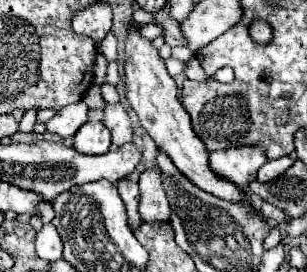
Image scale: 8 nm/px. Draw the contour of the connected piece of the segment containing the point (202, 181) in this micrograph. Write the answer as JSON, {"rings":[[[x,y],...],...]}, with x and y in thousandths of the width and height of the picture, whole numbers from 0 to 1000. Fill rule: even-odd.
{"rings":[[[433,103],[414,132],[414,169],[407,169],[407,279],[414,279],[414,375],[420,390],[446,412],[459,463],[485,485],[485,500],[505,515],[518,551],[531,551],[557,596],[570,596],[577,625],[603,640],[635,684],[655,699],[746,735],[746,743],[792,743],[798,713],[792,699],[765,691],[752,669],[733,669],[707,654],[674,596],[674,551],[661,522],[635,500],[622,478],[622,441],[603,397],[590,390],[577,360],[577,309],[550,279],[531,221],[518,213],[511,184],[492,169],[485,147],[472,147],[446,103]]]}

